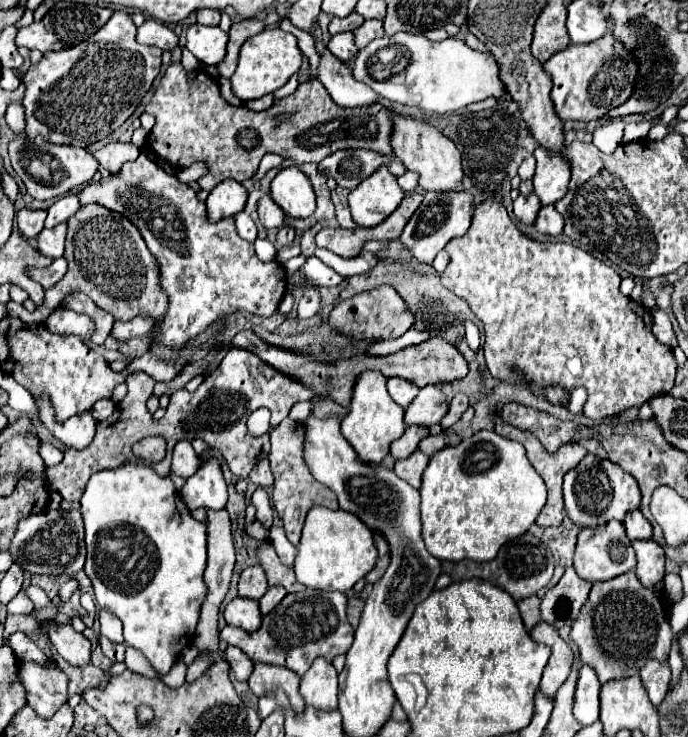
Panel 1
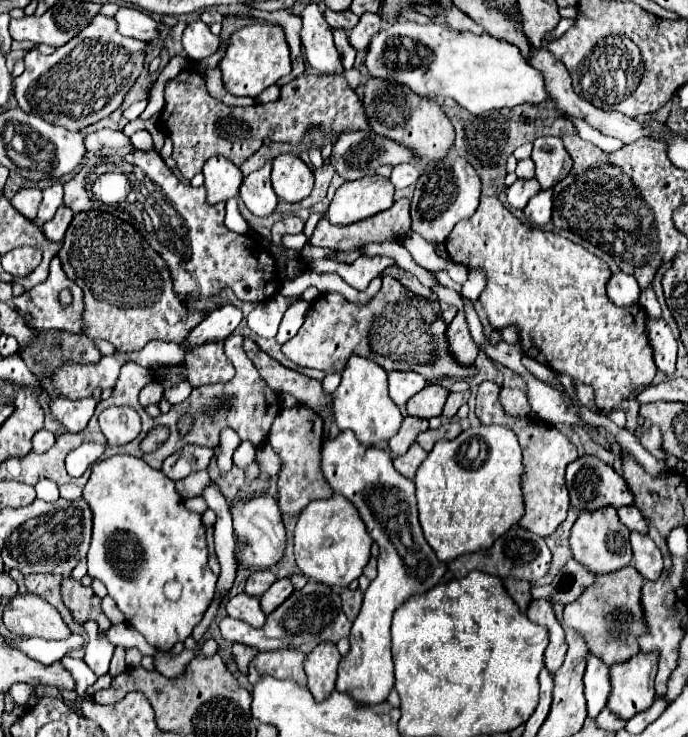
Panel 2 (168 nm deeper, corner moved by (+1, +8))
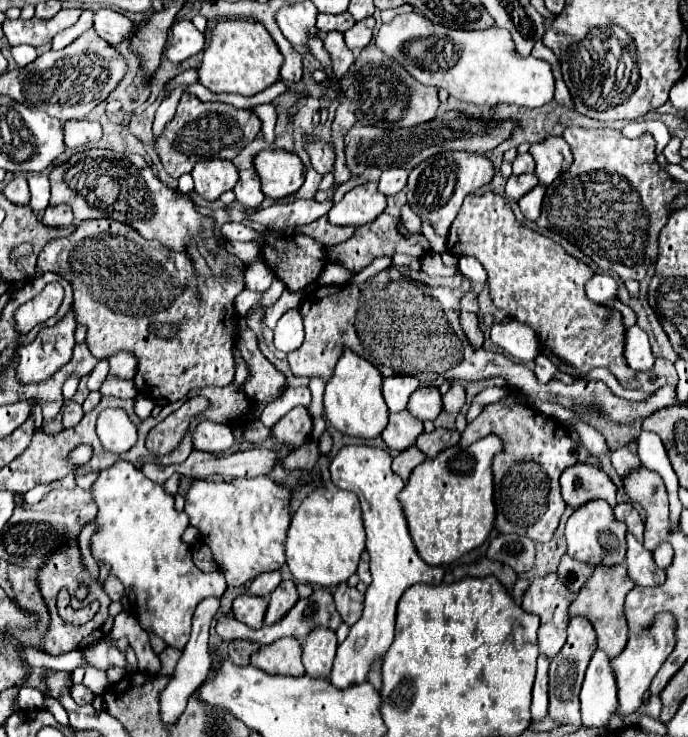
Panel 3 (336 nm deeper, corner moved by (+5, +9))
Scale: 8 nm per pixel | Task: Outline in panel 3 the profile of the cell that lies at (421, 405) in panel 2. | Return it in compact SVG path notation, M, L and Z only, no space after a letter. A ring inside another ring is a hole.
M435 386L417 388L413 392L413 396L409 398L407 410L419 420L435 420L439 416L439 412L443 410L439 390Z

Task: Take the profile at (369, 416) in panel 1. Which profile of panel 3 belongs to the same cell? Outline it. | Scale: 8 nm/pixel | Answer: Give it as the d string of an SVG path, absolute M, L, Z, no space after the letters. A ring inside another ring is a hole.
M343 350L333 376L325 384L325 414L329 422L343 434L359 438L375 438L387 426L387 406L381 396L383 376L371 362L359 358L351 350Z

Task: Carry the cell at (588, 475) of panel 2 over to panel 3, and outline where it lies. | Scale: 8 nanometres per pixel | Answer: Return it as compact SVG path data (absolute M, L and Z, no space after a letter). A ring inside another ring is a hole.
M575 464L561 474L561 494L571 508L579 508L597 498L607 500L609 506L615 506L617 488L601 468Z

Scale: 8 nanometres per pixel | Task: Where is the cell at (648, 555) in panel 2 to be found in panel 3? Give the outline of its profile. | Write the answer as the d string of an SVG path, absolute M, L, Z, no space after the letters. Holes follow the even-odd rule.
M627 534L627 572L629 578L635 582L635 586L657 586L665 582L665 572L653 564L651 552L633 538L633 534Z

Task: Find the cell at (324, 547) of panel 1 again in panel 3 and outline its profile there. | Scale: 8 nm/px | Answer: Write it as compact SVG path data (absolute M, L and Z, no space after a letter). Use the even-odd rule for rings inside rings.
M319 452L317 464L321 468L323 488L315 488L293 514L285 538L285 558L297 582L331 588L357 572L359 556L365 550L365 530L357 496L335 488L331 482L328 455Z

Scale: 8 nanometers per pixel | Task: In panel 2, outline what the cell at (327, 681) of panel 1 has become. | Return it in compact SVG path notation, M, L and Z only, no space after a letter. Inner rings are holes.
M319 643L305 659L307 673L307 689L315 697L315 701L327 699L335 691L339 651L333 643Z

